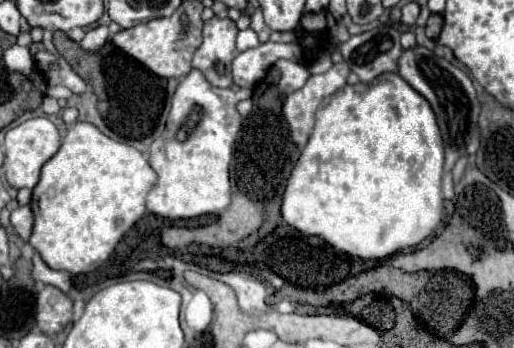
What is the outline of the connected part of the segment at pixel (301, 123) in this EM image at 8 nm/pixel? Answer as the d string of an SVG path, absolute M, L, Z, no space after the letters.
M335 63L327 73L311 75L299 91L287 95L283 103L283 115L289 123L289 131L293 141L303 149L311 135L315 123L315 111L323 103L325 97L335 93L345 85L349 75L349 67L345 63Z

